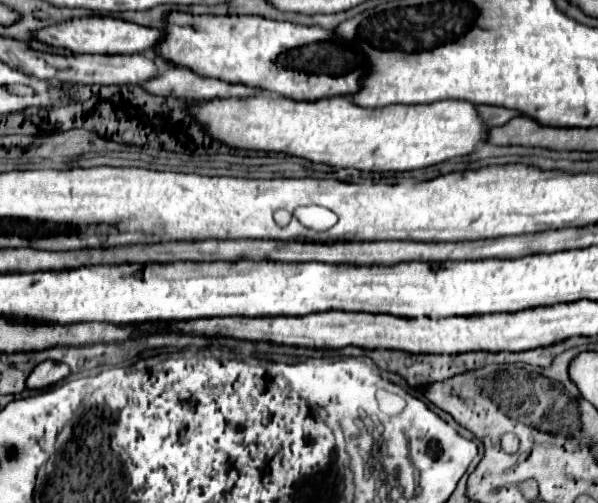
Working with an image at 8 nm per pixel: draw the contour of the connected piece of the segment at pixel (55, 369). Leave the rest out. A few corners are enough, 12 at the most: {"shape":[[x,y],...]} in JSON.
{"shape":[[42,361],[28,377],[28,389],[46,389],[70,375],[68,365]]}

